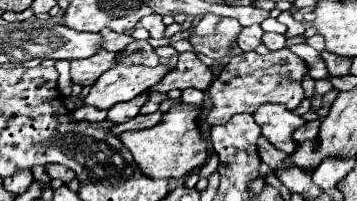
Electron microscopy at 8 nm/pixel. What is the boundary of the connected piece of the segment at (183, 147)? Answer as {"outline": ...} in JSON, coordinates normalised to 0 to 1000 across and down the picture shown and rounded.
{"outline":[[[507,517],[462,557],[457,597],[440,627],[384,657],[345,657],[333,687],[345,726],[367,746],[378,816],[412,886],[462,886],[462,896],[513,886],[541,836],[557,836],[580,786],[580,726],[552,637],[552,567],[557,567],[552,527]]]}

